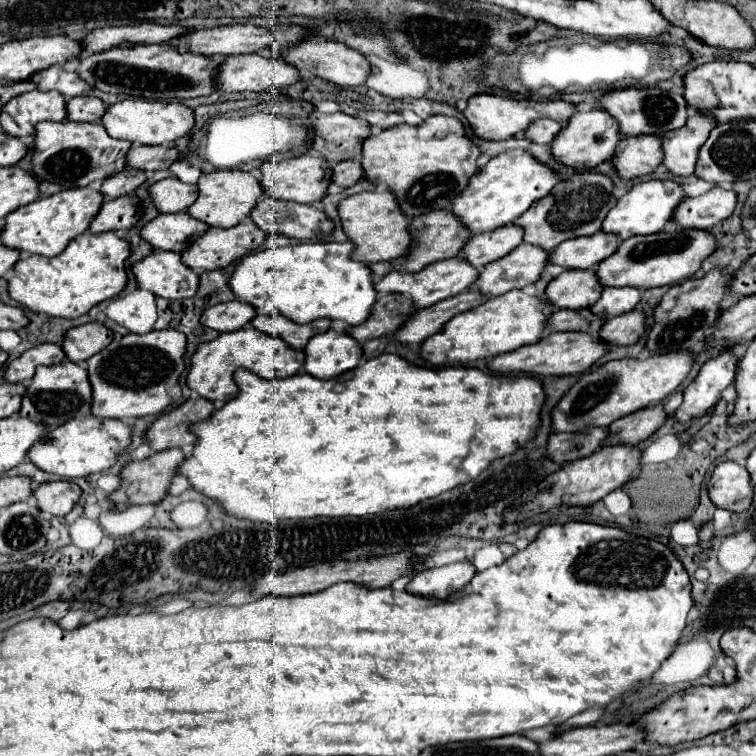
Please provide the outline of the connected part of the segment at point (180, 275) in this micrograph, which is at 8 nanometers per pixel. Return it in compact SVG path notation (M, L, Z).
M156 250L132 266L132 272L142 290L166 300L184 300L196 294L200 276L182 264L178 252Z

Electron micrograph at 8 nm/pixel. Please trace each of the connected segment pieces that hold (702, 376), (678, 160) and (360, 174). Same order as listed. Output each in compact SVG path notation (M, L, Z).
M724 348L716 358L710 358L694 378L694 382L684 390L684 402L674 412L678 422L686 422L692 418L700 418L712 408L726 386L734 382L736 376L736 360L740 360L734 348Z
M698 112L688 118L684 128L678 128L676 132L666 132L662 136L662 146L666 154L662 164L676 176L692 174L698 160L698 150L702 148L714 126L714 116L704 116Z
M346 160L346 162L338 162L334 168L334 178L332 182L338 186L354 186L358 180L364 178L364 170L362 164L358 160Z

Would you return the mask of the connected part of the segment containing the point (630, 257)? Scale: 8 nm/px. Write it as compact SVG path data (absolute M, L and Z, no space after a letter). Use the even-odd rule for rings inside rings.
M670 222L666 228L652 236L632 236L632 240L624 240L612 256L600 262L596 274L602 286L634 286L640 290L668 286L692 278L714 250L716 238L708 230L682 228L680 224Z

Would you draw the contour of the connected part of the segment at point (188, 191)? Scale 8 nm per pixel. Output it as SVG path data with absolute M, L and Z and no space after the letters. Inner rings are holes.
M166 178L152 184L150 194L160 212L182 212L196 202L198 188L196 184L184 184L178 178Z

